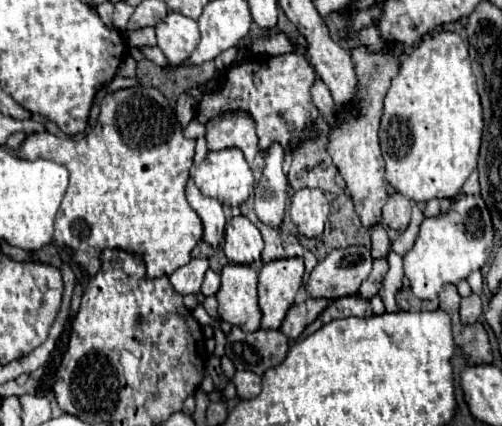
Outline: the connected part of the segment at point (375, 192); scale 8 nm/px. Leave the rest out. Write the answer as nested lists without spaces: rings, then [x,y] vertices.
[[[355,47],[353,63],[355,63],[355,71],[359,75],[359,89],[357,89],[357,101],[355,101],[359,117],[349,117],[349,115],[339,113],[339,121],[331,129],[331,139],[329,139],[327,151],[347,183],[347,191],[351,193],[355,211],[357,211],[363,227],[371,229],[373,225],[377,225],[381,221],[381,209],[387,201],[385,161],[383,161],[383,155],[379,149],[377,131],[379,131],[379,119],[383,113],[383,99],[385,99],[391,79],[399,71],[399,65],[397,65],[397,57],[393,53],[385,53],[385,51],[367,53],[365,47]]]

